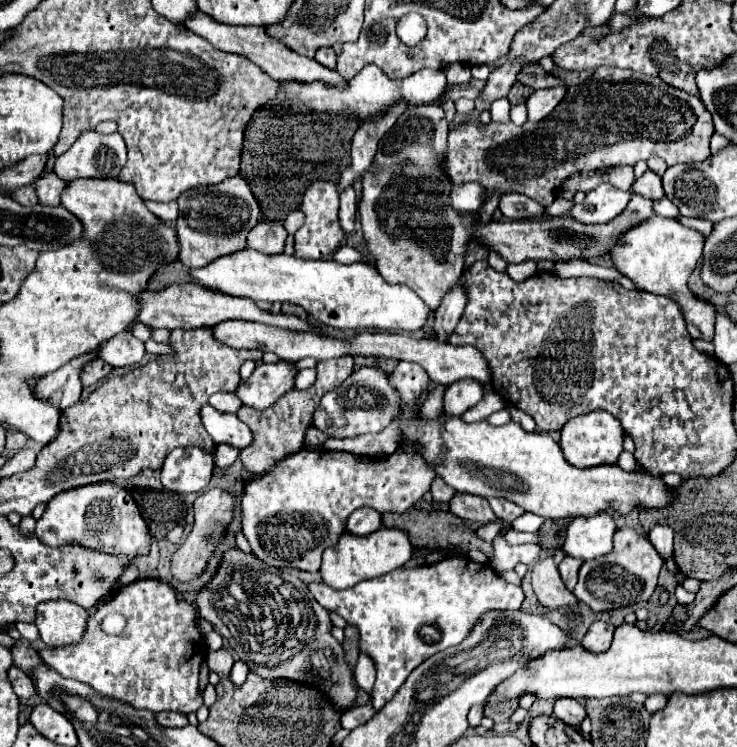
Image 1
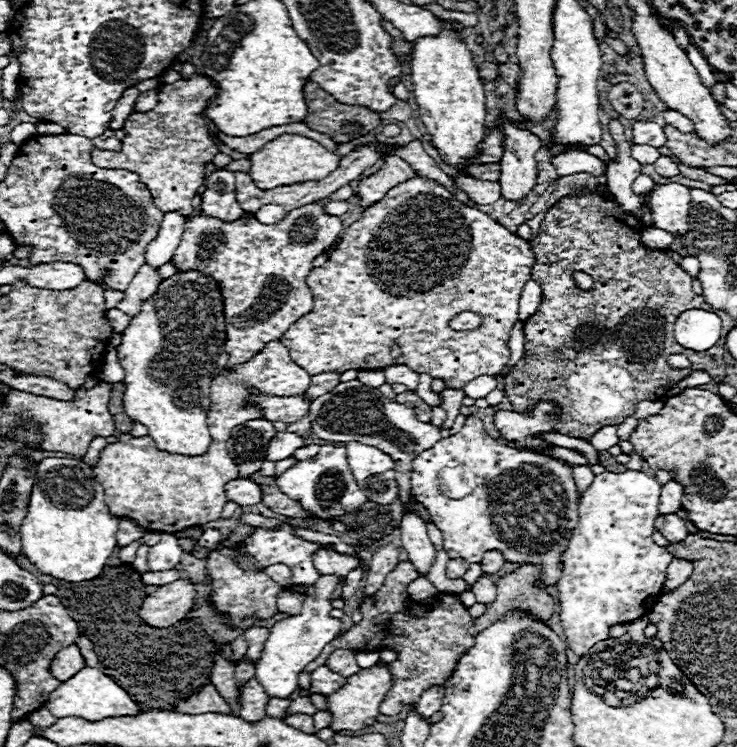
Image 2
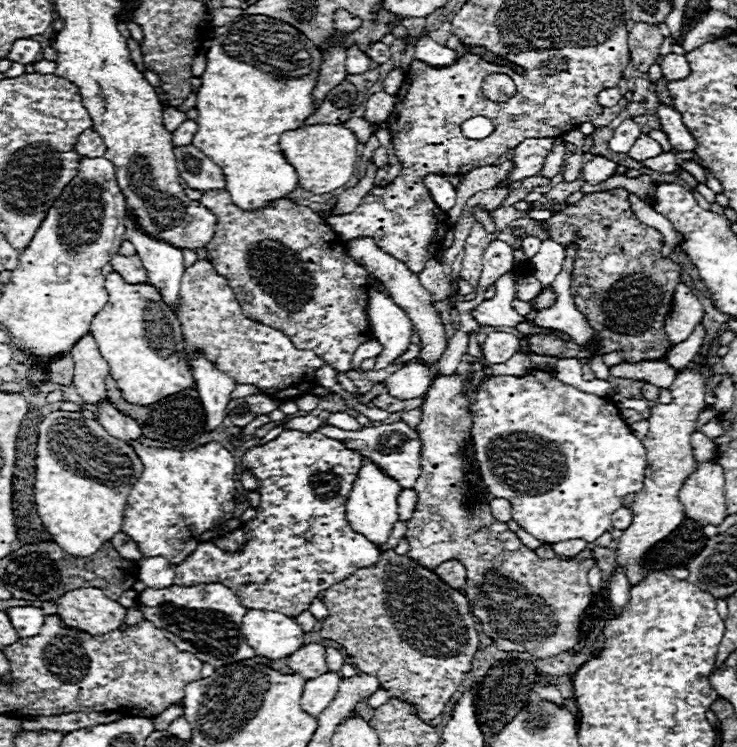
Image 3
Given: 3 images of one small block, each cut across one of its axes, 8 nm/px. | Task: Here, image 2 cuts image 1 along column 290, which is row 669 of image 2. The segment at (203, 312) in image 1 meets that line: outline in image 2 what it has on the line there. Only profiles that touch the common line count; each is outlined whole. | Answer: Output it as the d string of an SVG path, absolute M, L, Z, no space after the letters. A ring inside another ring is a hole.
M320 666L316 668L312 674L312 682L310 682L310 692L312 694L332 694L336 690L340 690L344 684L346 684L346 678L336 674L336 672L330 672L328 666Z

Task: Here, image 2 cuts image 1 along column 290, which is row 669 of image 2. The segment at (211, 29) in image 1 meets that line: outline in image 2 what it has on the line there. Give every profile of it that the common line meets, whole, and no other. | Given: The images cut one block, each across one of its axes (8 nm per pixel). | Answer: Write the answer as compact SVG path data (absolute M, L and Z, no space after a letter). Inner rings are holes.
M72 644L68 648L62 648L54 656L54 660L50 664L50 672L52 672L52 676L56 676L56 680L64 682L64 680L72 678L76 672L80 672L80 668L84 668L84 666L86 664L80 654L80 648L76 644Z

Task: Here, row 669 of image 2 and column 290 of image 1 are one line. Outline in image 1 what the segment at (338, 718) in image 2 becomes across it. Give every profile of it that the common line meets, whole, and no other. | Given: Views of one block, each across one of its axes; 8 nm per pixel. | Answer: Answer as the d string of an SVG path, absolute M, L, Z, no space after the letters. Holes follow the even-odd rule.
M280 360L278 364L260 364L248 380L238 384L234 394L240 398L242 406L264 410L294 388L294 376L296 372L290 362Z

